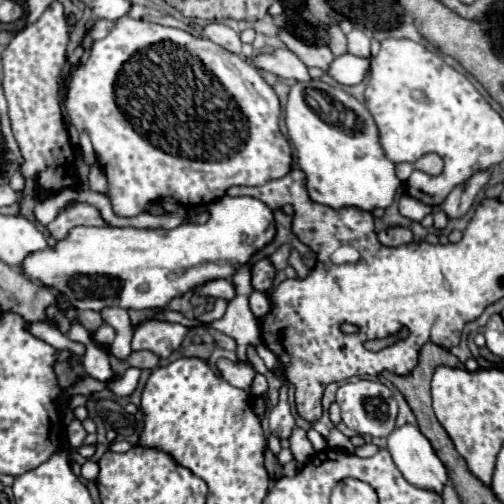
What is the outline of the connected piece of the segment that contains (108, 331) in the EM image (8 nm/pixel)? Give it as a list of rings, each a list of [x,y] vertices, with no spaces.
[[[102,324],[102,326],[98,328],[98,332],[94,334],[94,342],[110,344],[112,340],[114,340],[114,330],[112,330],[112,326],[108,326],[108,324]]]

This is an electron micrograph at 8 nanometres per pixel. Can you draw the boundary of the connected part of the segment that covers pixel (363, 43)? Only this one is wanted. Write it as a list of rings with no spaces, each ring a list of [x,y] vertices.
[[[352,30],[348,36],[348,52],[354,56],[370,56],[370,38],[362,30]]]

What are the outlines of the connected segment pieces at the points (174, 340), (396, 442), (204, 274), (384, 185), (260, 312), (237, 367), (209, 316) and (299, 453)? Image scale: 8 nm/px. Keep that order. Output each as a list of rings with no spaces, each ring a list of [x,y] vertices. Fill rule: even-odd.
[[[160,322],[158,326],[138,326],[132,338],[132,350],[150,350],[160,358],[168,358],[188,334],[188,326]]]
[[[396,426],[386,440],[396,468],[410,484],[442,492],[444,484],[448,482],[446,468],[432,450],[428,438],[424,438],[424,434],[418,430],[418,426]]]
[[[222,196],[220,200],[210,204],[210,218],[204,224],[192,224],[186,222],[172,230],[138,230],[138,228],[112,228],[112,226],[76,226],[68,232],[64,240],[58,240],[56,246],[48,246],[44,250],[32,252],[22,262],[22,272],[30,280],[42,282],[46,288],[52,288],[56,294],[62,294],[68,298],[72,308],[78,310],[96,310],[108,306],[118,308],[134,308],[134,310],[146,310],[146,308],[164,308],[172,298],[182,296],[196,286],[216,280],[216,278],[228,278],[228,266],[232,264],[236,270],[250,260],[254,252],[264,248],[276,234],[274,214],[272,210],[250,196]],[[148,284],[148,292],[140,292],[138,286]]]
[[[322,80],[296,82],[290,86],[284,122],[288,128],[290,142],[298,152],[298,164],[306,172],[308,196],[318,204],[328,204],[332,208],[358,206],[362,210],[372,210],[376,206],[388,208],[394,200],[396,188],[402,184],[394,174],[394,164],[384,156],[378,142],[378,128],[362,102],[352,98],[342,88],[330,86]]]
[[[252,292],[252,296],[250,296],[250,310],[252,310],[254,316],[258,316],[258,318],[266,316],[268,310],[270,310],[268,294],[264,294],[264,292]]]
[[[220,358],[220,360],[216,362],[216,368],[218,368],[220,376],[222,376],[228,384],[232,384],[232,386],[236,386],[236,388],[250,388],[250,384],[252,384],[252,380],[254,380],[254,374],[256,374],[256,370],[254,370],[250,364],[232,362],[232,360],[228,360],[228,358]]]
[[[216,299],[214,307],[211,311],[202,314],[198,320],[203,324],[209,324],[213,321],[219,320],[226,312],[228,302],[224,299]]]
[[[294,428],[292,436],[290,436],[290,450],[294,454],[294,460],[304,464],[308,462],[308,458],[314,456],[314,448],[310,444],[310,440],[306,438],[306,430],[302,428]]]

